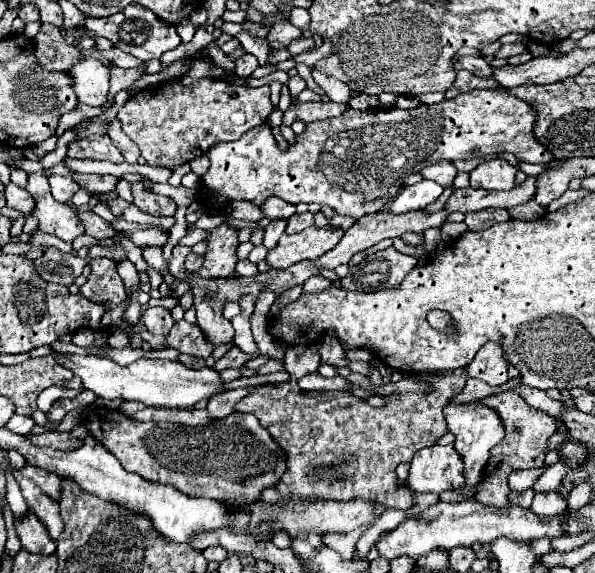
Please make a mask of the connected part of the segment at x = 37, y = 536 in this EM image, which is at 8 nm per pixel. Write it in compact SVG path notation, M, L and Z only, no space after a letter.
M26 515L22 521L16 521L16 531L22 541L22 549L40 555L52 555L56 541L50 539L44 523L34 515Z

